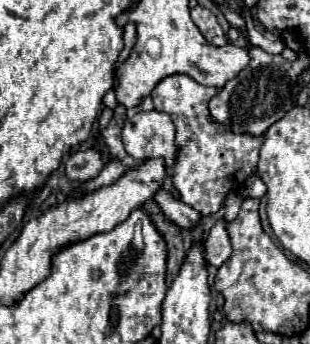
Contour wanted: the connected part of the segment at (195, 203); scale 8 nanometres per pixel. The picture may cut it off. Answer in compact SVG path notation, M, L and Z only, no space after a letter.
M172 75L162 79L152 91L156 111L168 113L176 125L178 157L174 163L172 183L180 193L180 201L194 207L202 215L216 213L228 195L240 189L250 177L256 175L258 149L262 137L234 135L224 127L212 123L208 113L208 101L218 93L218 87L204 87L188 75Z

